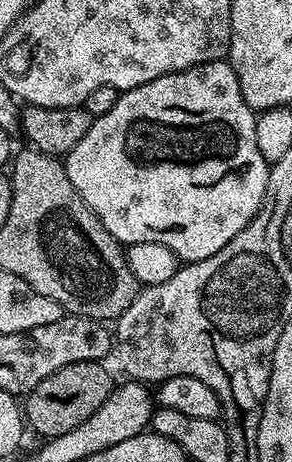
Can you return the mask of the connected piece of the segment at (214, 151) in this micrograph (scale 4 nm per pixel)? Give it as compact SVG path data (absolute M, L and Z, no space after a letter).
M227 59L209 60L206 64L196 64L193 68L171 72L162 78L154 78L154 82L146 82L137 88L121 91L116 97L114 106L106 110L106 114L93 119L90 130L86 130L86 138L82 138L82 142L78 142L78 146L74 146L74 150L68 152L63 165L68 172L70 182L74 182L74 190L78 190L86 206L90 206L94 214L98 214L106 230L110 230L110 234L115 240L120 241L121 245L158 242L169 248L180 262L210 258L210 254L218 254L218 250L222 250L222 246L226 246L226 242L230 242L234 234L238 234L252 221L254 214L258 214L262 198L266 194L270 165L258 150L258 138L254 138L256 117L257 113L253 112L246 98L242 98L240 83L232 65Z

